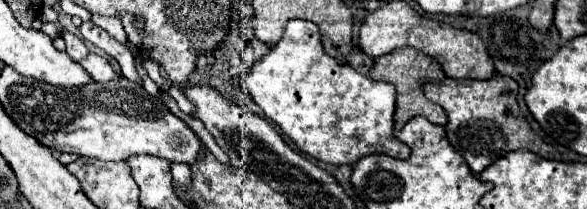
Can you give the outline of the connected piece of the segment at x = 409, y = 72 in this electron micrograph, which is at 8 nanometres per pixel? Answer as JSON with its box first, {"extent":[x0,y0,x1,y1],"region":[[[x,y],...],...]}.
{"extent":[370,47,446,131],"region":[[[400,47],[400,49],[394,49],[392,53],[388,53],[384,57],[378,57],[374,61],[372,69],[370,69],[370,77],[376,79],[376,81],[392,83],[396,87],[396,113],[394,113],[394,129],[396,131],[400,127],[404,127],[406,121],[410,121],[416,115],[426,117],[434,125],[446,125],[444,109],[440,105],[428,101],[422,93],[422,85],[426,83],[426,79],[444,79],[444,73],[442,73],[440,65],[432,57],[420,53],[412,47]]]}

